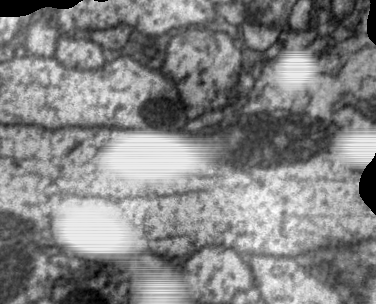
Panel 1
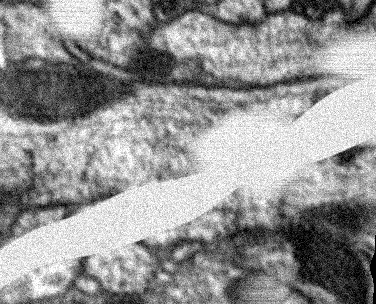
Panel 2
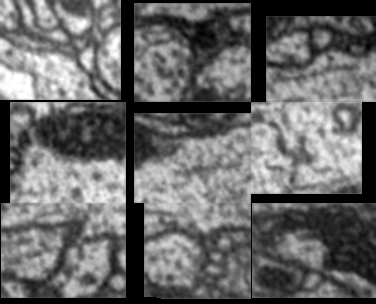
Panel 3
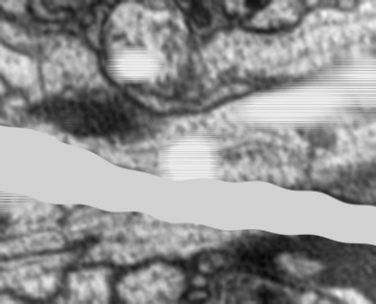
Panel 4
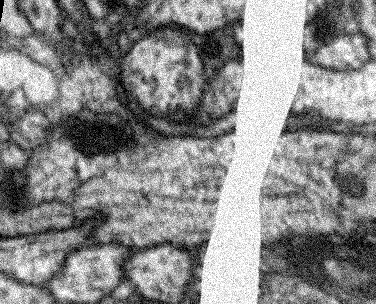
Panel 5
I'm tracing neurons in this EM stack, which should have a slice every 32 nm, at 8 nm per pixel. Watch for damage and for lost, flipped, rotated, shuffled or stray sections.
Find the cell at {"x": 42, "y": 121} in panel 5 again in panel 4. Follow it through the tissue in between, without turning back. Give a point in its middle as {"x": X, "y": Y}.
{"x": 9, "y": 114}

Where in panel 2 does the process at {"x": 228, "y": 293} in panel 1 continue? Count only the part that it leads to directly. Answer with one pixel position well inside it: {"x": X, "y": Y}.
{"x": 125, "y": 266}

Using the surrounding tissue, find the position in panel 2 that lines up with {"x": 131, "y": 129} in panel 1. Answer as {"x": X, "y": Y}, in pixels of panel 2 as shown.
{"x": 184, "y": 83}

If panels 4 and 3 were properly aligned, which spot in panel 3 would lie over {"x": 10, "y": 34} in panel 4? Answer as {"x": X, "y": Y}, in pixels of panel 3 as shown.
{"x": 4, "y": 50}

